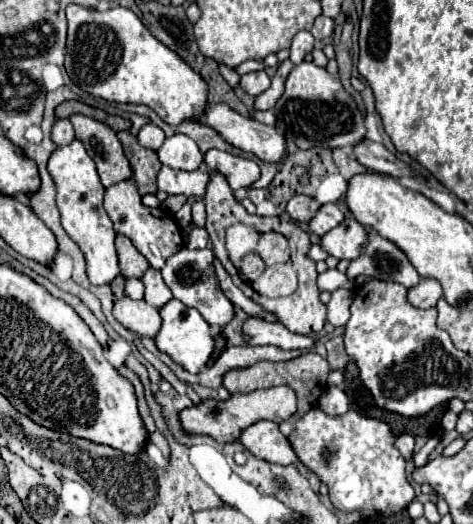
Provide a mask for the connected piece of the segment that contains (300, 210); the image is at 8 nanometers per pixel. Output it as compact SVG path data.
M295 195L287 203L287 215L297 223L309 223L309 219L313 219L313 215L319 211L319 207L321 205L315 199L309 199L307 195Z

